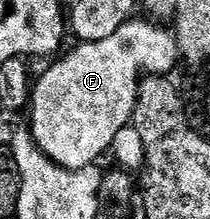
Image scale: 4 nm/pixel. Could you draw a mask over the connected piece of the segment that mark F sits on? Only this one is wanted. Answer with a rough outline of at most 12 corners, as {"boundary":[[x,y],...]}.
{"boundary":[[148,18],[36,77],[27,109],[52,164],[79,170],[131,124],[137,85],[179,64]]}

